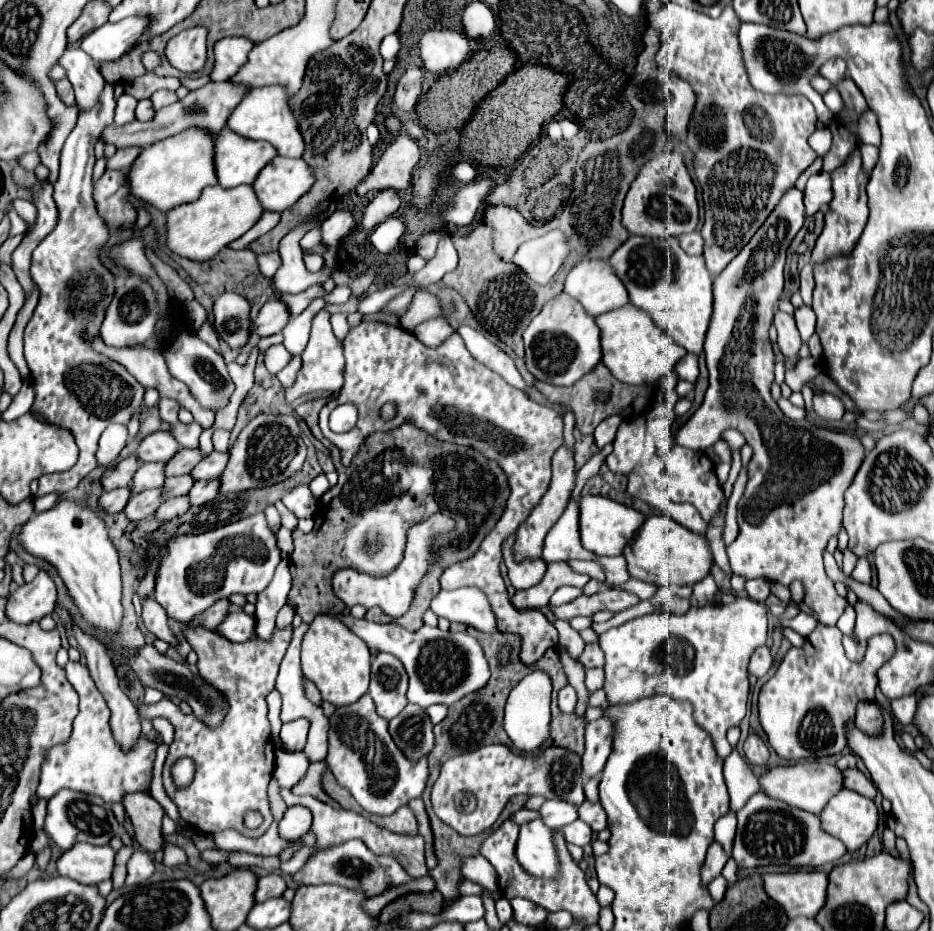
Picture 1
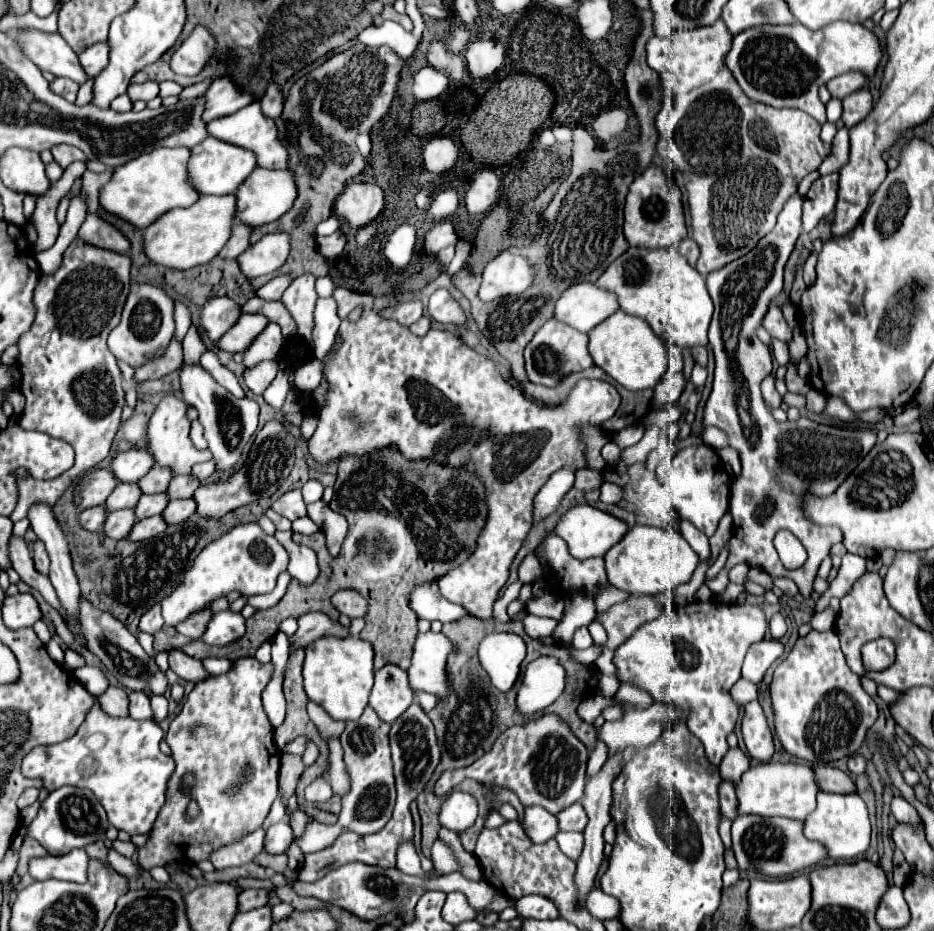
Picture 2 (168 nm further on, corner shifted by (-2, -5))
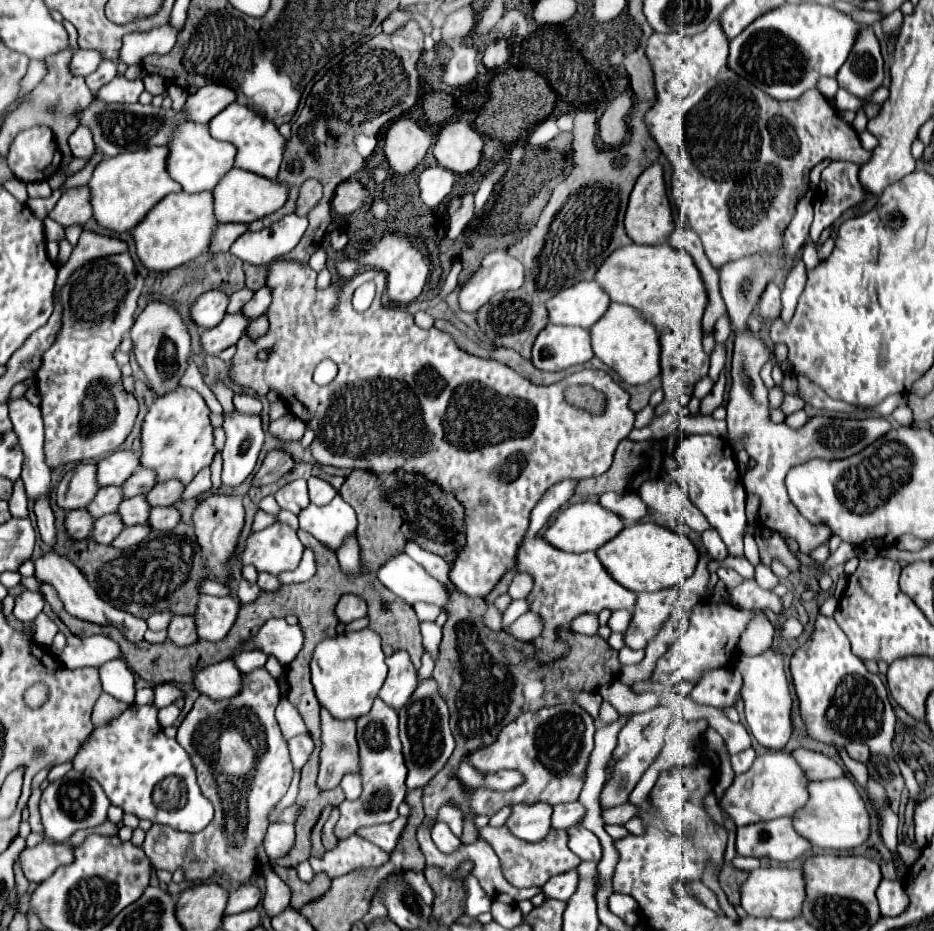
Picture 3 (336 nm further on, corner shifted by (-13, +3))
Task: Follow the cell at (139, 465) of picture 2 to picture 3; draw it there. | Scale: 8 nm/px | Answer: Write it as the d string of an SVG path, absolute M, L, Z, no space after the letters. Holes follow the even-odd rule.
M117 450L97 462L97 484L101 488L103 486L121 486L137 468L139 468L137 452Z

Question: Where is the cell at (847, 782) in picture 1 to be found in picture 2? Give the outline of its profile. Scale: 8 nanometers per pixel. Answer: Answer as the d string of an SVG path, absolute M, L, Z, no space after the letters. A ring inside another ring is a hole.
M820 764L814 768L816 776L818 776L818 784L824 792L836 792L836 794L854 794L856 792L856 784L850 778L850 774L828 766L828 764Z

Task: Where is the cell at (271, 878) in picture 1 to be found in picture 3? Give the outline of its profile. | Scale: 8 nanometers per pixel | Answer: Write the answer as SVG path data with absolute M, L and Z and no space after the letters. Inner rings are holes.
M241 884L229 892L225 914L239 914L245 910L253 910L259 902L261 902L259 888L255 884Z

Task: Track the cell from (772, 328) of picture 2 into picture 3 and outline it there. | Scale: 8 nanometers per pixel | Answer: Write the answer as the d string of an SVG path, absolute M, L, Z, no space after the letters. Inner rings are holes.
M769 282L759 300L759 314L763 318L773 320L781 314L781 298L779 296L781 296L781 288L775 282Z

